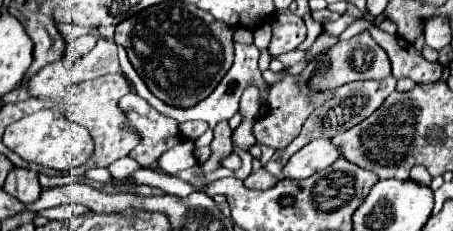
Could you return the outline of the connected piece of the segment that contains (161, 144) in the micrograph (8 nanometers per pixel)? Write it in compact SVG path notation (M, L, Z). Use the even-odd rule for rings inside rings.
M135 93L121 97L119 105L127 117L127 125L137 131L141 139L139 145L129 153L129 157L135 159L141 167L157 161L169 147L183 141L177 121L163 117L153 107L149 107L149 103L145 105L145 101Z

